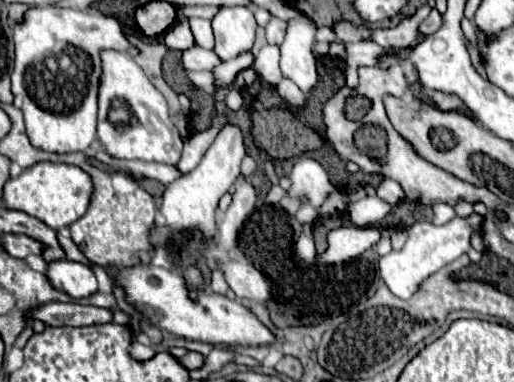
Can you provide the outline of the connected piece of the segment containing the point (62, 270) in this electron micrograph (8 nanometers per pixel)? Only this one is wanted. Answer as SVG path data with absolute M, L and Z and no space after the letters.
M51 261L47 269L47 277L51 285L59 291L65 291L73 299L91 297L99 291L97 277L93 269L85 263L77 261Z

